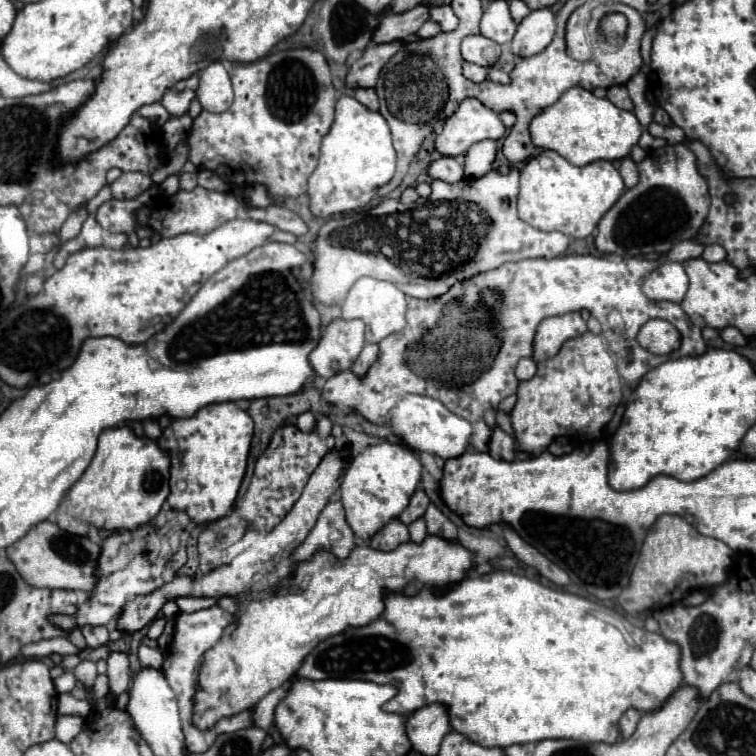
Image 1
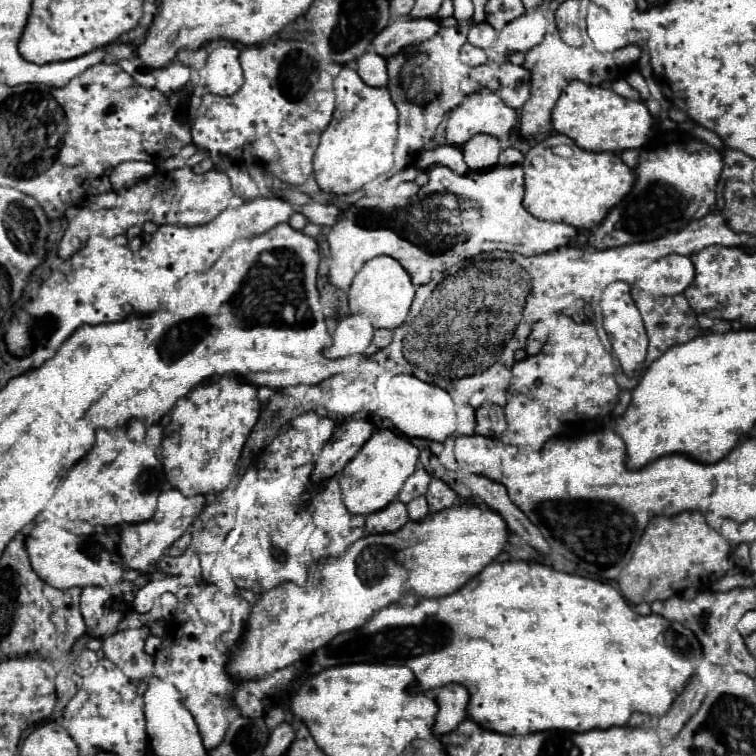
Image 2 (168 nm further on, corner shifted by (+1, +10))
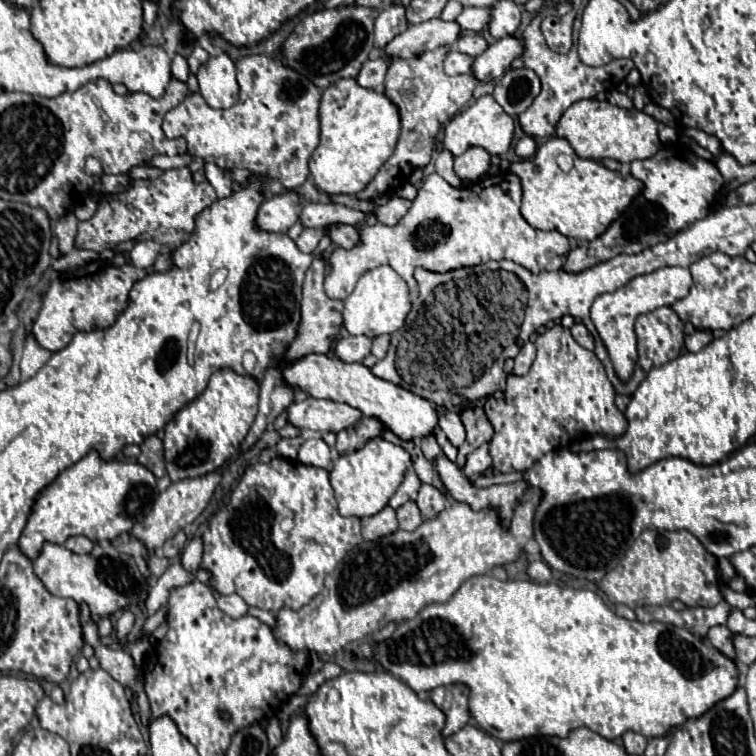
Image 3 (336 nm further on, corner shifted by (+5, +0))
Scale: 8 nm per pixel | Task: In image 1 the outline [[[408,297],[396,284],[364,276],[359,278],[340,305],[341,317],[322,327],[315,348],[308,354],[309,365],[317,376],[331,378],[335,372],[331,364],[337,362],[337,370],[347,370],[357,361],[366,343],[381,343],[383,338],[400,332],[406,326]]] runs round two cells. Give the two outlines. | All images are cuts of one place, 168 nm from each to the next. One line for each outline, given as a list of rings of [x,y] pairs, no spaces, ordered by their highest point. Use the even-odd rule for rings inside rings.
[[[364,276],[359,278],[340,305],[341,317],[345,320],[358,319],[364,322],[364,340],[366,343],[381,343],[383,338],[400,332],[406,326],[406,308],[408,297],[396,284]]]
[[[336,318],[322,327],[315,348],[308,354],[309,365],[317,376],[331,378],[335,374],[331,364],[337,362],[337,370],[350,369],[365,344],[363,321]]]

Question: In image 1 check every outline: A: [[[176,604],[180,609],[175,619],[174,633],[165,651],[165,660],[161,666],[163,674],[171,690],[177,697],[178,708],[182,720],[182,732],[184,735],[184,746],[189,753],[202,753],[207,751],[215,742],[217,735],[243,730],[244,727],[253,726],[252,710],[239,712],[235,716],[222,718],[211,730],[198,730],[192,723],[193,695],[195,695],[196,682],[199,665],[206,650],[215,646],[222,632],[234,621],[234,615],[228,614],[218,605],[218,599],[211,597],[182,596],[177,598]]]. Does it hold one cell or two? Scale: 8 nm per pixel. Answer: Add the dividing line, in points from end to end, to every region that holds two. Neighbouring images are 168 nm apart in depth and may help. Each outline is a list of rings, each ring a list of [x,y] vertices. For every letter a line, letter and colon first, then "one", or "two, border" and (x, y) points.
A: two, border (217, 605), (215, 604), (192, 612), (180, 611)

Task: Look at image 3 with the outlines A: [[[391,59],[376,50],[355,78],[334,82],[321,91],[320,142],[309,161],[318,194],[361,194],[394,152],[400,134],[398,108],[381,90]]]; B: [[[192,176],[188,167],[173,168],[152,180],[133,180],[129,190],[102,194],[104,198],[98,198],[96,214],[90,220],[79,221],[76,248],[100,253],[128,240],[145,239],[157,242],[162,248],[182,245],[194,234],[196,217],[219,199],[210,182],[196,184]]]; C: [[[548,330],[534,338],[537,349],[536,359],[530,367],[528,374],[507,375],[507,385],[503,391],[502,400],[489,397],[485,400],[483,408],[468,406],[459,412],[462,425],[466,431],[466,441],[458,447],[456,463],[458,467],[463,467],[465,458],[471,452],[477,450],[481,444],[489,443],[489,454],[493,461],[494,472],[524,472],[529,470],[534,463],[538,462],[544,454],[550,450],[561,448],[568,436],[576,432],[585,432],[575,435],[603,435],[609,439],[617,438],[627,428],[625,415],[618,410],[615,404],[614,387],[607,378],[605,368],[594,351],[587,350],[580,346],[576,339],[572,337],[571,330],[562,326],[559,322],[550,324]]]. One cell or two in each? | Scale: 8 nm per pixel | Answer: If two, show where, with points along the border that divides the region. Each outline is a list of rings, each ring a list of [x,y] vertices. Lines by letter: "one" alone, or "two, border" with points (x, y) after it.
A: two, border (355, 78), (363, 87), (380, 91)
B: one
C: two, border (483, 408), (493, 428), (493, 435), (489, 442)

